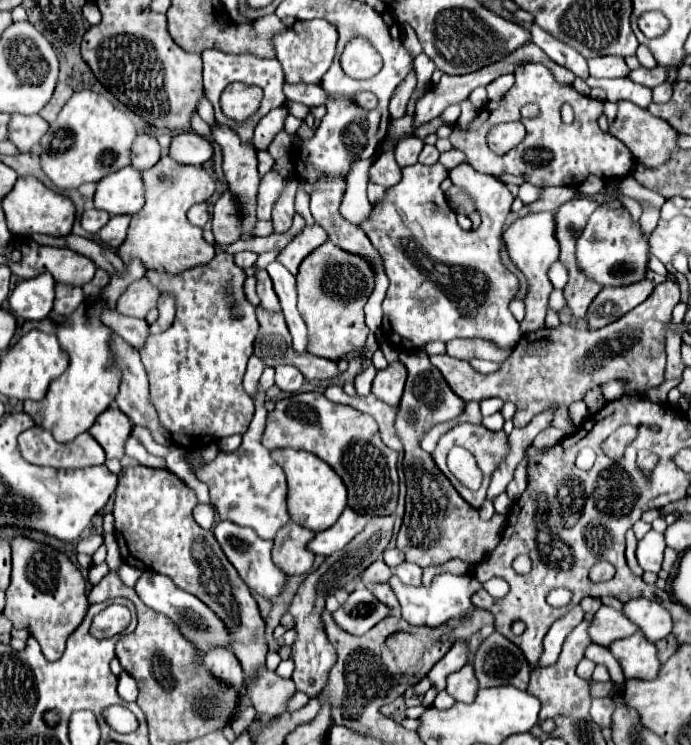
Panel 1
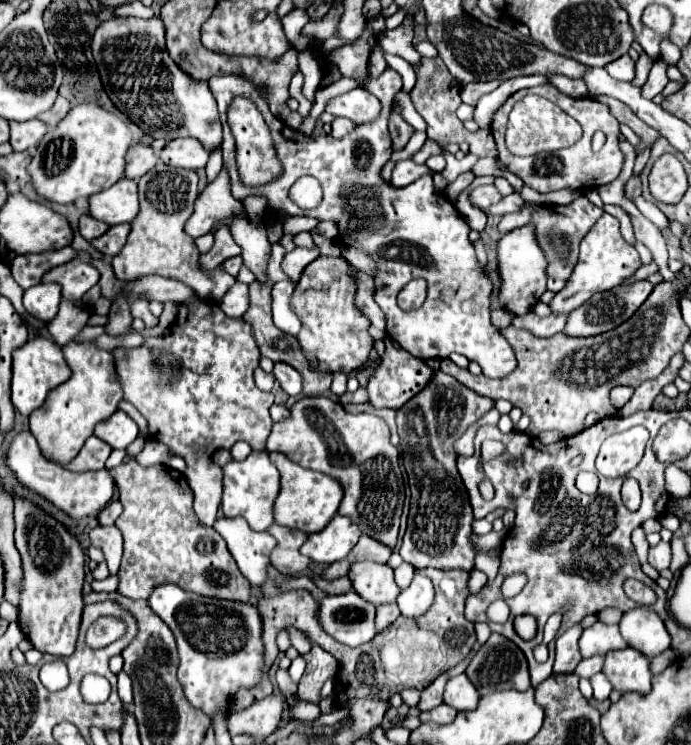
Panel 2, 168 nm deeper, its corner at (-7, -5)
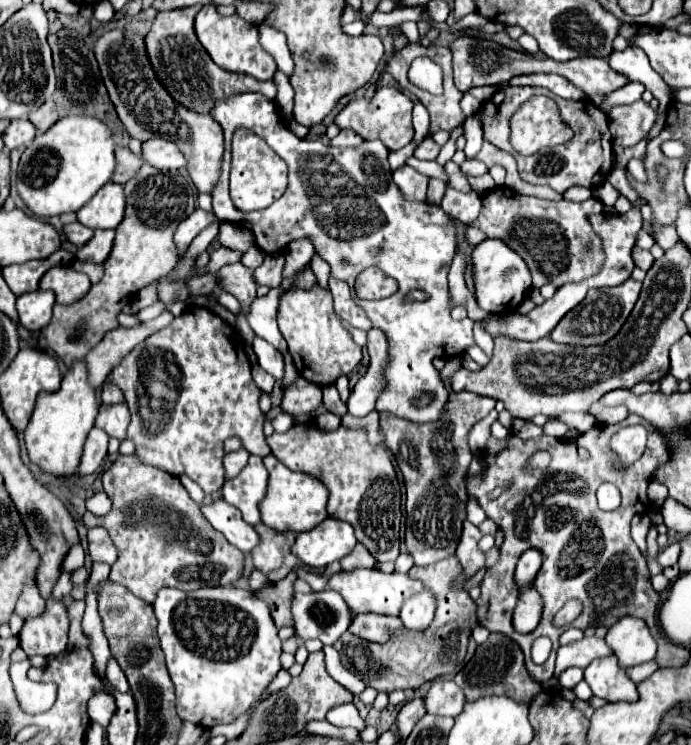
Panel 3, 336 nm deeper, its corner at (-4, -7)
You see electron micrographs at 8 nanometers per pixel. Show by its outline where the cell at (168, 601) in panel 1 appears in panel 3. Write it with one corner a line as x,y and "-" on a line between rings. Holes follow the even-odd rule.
210,587
210,589
198,589
198,591
180,591
180,589
160,589
158,597
154,601
154,613
158,619
158,637
160,637
160,647
166,655
166,665
168,673
172,677
172,683
176,687
176,711
184,721
192,721
204,729
210,729
218,723
232,723
238,715
242,715
252,703
256,703
262,695
262,691
268,687
268,683
276,677
276,673
282,669
280,667
280,639
278,631
274,627
274,621
270,617
270,609
264,601
256,599
250,591
236,589
236,587

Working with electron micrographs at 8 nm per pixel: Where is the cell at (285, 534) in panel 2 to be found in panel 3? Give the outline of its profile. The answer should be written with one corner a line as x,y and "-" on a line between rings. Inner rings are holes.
264,523
254,527
260,535
260,545
252,551
252,559
256,569
260,569
272,583
284,579
288,571
292,571
298,563
296,555
292,555
290,547
296,539
296,533
280,533
276,529
266,527

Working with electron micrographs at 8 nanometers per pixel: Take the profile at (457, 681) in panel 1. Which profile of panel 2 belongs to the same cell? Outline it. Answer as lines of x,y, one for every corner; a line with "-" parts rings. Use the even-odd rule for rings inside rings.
457,675
447,681
445,693
443,693
443,703
451,705
457,711
471,711
471,709
475,709
477,701
479,701
477,689
471,685
471,681
467,681
465,675

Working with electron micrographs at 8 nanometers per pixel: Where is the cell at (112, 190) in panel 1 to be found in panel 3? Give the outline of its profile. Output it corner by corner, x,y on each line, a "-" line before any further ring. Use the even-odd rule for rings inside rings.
106,183
78,213
78,221
90,229
116,229
124,219
126,195
122,185

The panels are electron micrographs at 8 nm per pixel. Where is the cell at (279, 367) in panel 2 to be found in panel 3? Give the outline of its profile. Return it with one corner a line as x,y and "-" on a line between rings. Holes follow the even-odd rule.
256,337
256,341
254,341
254,353
256,353
258,363
260,363
260,367
264,371
268,371
276,381
284,379
284,357
280,355
280,351
276,351
264,339

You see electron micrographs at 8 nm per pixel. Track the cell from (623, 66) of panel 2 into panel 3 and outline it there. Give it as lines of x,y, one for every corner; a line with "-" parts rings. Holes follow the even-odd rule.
626,47
624,51
614,51
610,57
608,57
608,65
622,73
624,77
628,77
630,81
638,81
642,83
646,89
652,91
652,95
660,101
660,109
662,109
662,115
658,117
654,129
650,131
650,135
644,137
644,141
650,141
654,137
660,135
662,127
664,127
664,109
666,105
670,103
670,87
664,83
664,79
650,67
648,63
648,57
646,53
640,49
640,47

